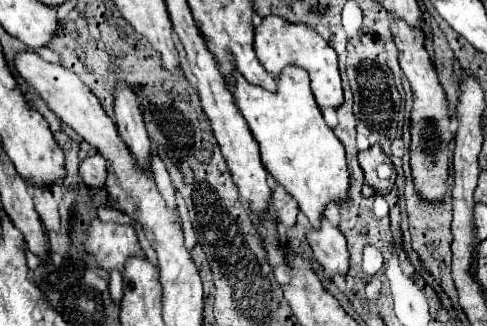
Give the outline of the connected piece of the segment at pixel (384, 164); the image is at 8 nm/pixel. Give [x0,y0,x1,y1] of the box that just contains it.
[358,145,396,197]

